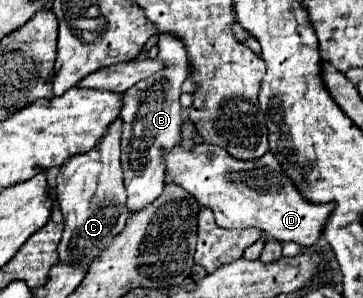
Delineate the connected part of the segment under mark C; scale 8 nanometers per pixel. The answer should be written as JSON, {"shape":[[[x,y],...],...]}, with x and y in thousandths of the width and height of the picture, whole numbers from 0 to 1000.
{"shape":[[[325,393],[298,419],[281,466],[248,507],[193,527],[165,560],[154,661],[176,721],[176,782],[160,822],[160,862],[171,883],[242,896],[347,755],[347,728],[358,715],[347,701],[347,634],[336,621],[331,453],[336,406]]]}

